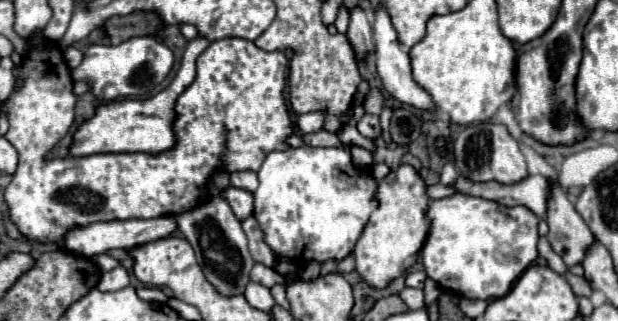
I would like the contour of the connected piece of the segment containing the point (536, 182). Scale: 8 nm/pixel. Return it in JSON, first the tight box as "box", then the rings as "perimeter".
{"box":[454,176,548,218],"perimeter":[[[460,176],[454,186],[462,194],[494,200],[502,206],[526,206],[538,218],[546,218],[546,198],[548,198],[546,176],[528,176],[518,184],[498,184],[498,182],[474,184]]]}

